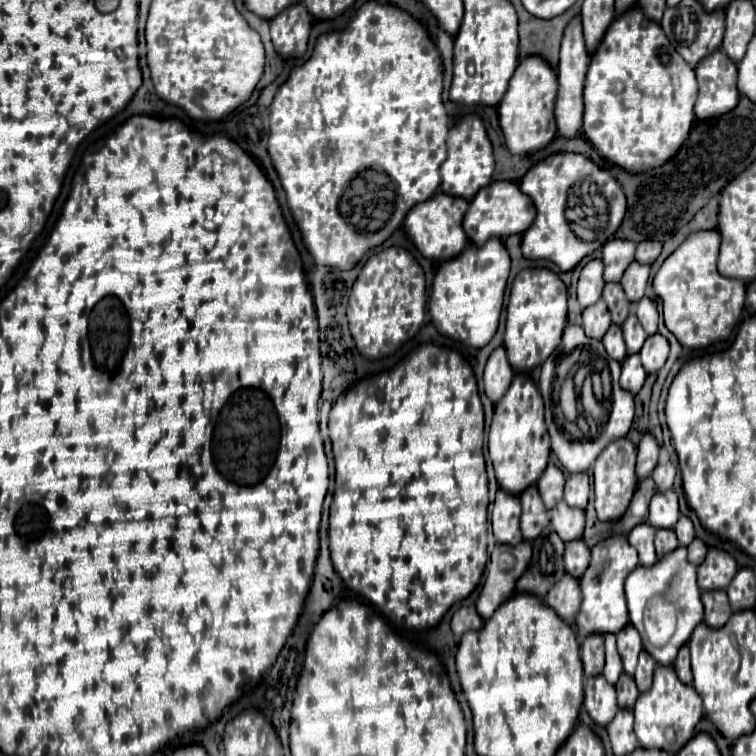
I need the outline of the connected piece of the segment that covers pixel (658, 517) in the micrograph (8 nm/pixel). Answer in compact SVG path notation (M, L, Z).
M673 490L657 492L649 504L649 524L655 528L671 528L679 520L677 494Z

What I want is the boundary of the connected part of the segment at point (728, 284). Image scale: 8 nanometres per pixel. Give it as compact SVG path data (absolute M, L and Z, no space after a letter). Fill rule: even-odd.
M717 230L689 234L685 242L665 258L653 278L655 294L663 304L665 326L677 336L683 346L689 348L705 348L711 342L729 338L743 310L747 284L739 282L739 278L723 278L719 274L719 244L721 238Z

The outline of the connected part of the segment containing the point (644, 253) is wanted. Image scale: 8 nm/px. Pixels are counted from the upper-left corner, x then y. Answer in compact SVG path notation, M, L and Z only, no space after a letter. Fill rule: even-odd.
M643 240L637 244L635 260L643 264L653 264L653 260L661 254L661 242L659 240Z

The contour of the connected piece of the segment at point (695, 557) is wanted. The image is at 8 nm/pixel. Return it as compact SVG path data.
M695 538L695 540L687 546L687 550L689 550L689 562L693 562L695 566L699 566L699 564L703 562L705 554L707 554L707 546L705 546L703 540L699 540L699 538Z

